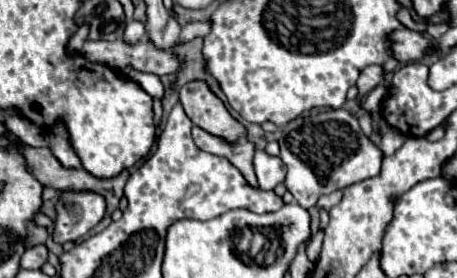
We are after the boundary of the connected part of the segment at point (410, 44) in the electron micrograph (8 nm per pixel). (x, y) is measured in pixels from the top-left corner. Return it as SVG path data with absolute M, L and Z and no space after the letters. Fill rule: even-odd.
M397 29L387 35L391 43L391 55L397 61L415 61L425 55L425 51L431 51L431 41L425 39L421 33L411 31L411 29Z

